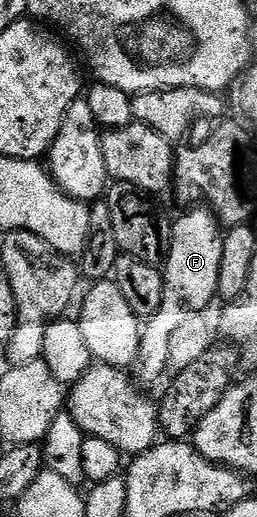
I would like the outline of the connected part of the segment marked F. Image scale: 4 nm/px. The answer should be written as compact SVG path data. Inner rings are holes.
M192 208L180 219L172 222L172 247L168 253L167 262L163 263L164 275L164 303L160 311L150 319L151 325L156 325L152 330L143 335L140 340L140 354L136 358L135 377L139 385L148 388L148 385L166 370L166 346L162 336L168 335L180 319L189 312L200 312L217 297L218 268L222 264L222 244L224 234L216 215L207 208Z

